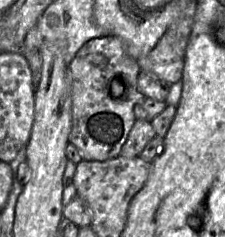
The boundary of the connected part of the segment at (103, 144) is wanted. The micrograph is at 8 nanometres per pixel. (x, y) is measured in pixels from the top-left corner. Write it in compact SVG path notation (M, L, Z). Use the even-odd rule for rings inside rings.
M104 36L89 40L69 62L69 82L72 98L72 127L69 143L78 149L83 160L106 161L120 155L136 121L134 107L146 98L139 90L139 74L138 60L128 55L124 42L115 36ZM116 77L122 77L127 82L127 92L121 98L115 98L110 93L110 84Z

